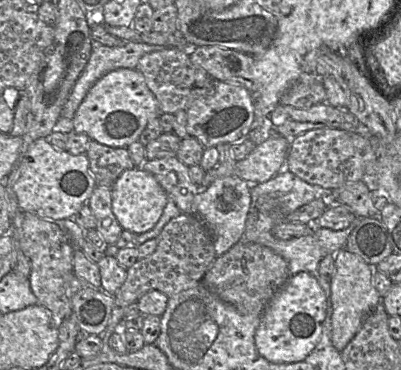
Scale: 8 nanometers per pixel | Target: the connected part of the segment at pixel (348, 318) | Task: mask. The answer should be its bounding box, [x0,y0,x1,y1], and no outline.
[330,248,381,351]

